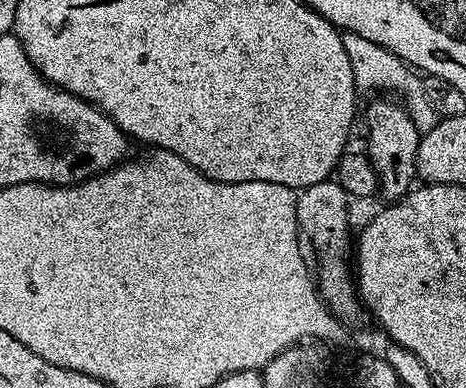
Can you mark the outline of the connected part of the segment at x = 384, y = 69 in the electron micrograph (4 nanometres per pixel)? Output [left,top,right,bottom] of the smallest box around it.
[342,33,440,135]

